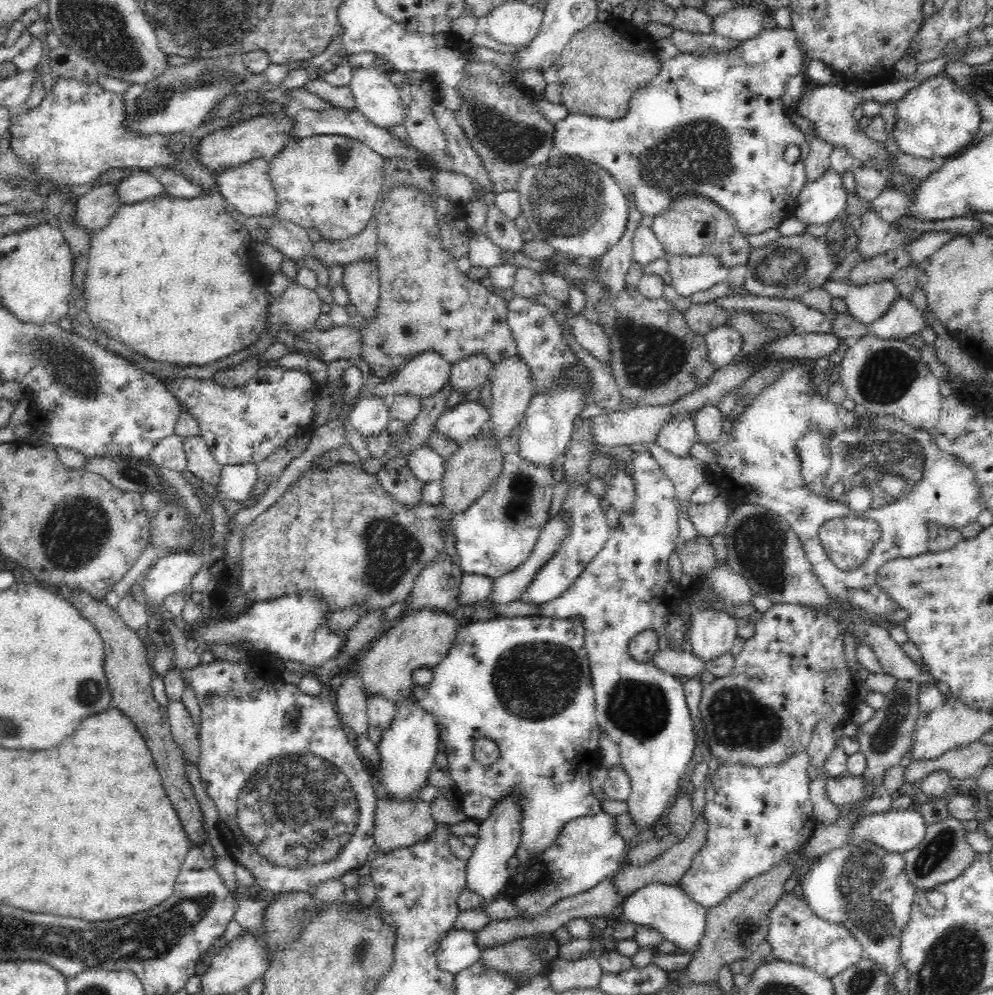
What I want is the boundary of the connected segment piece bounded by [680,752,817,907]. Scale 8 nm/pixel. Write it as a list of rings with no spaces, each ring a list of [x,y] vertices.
[[[806,752],[788,758],[784,764],[766,768],[746,768],[745,766],[719,766],[713,776],[712,785],[706,789],[706,805],[703,808],[707,824],[706,842],[692,859],[691,867],[680,880],[683,891],[694,902],[703,907],[722,904],[726,897],[742,888],[748,880],[766,874],[780,862],[802,850],[812,838],[817,819],[814,816],[810,784],[806,769],[809,756]]]

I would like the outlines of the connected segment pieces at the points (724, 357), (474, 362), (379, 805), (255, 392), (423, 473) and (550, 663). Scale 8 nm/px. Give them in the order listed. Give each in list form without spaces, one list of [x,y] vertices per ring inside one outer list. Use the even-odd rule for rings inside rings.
[[[724,325],[714,328],[705,336],[708,364],[713,364],[716,369],[732,364],[738,354],[740,343],[740,335],[733,328]]]
[[[476,353],[456,361],[450,374],[454,389],[469,392],[483,385],[491,377],[493,364],[484,353]]]
[[[377,798],[372,825],[373,848],[377,849],[372,849],[372,852],[382,855],[390,852],[391,849],[409,847],[434,832],[436,824],[437,822],[431,815],[431,804],[427,801],[399,802]]]
[[[279,364],[259,368],[246,384],[232,388],[223,387],[213,377],[167,377],[162,381],[197,420],[202,439],[222,466],[260,464],[290,436],[307,433],[318,416],[310,374]]]
[[[427,444],[408,453],[406,463],[416,480],[423,483],[442,481],[445,461]]]
[[[498,617],[485,621],[474,620],[466,627],[462,627],[454,640],[452,648],[446,653],[444,659],[432,669],[432,680],[425,686],[416,683],[412,687],[409,698],[403,704],[413,702],[417,704],[424,712],[430,713],[438,725],[438,735],[444,740],[444,748],[447,756],[447,770],[450,778],[454,781],[454,787],[458,791],[458,801],[460,810],[468,819],[476,823],[482,823],[488,820],[492,810],[509,797],[518,799],[519,810],[521,810],[520,838],[519,842],[524,844],[530,854],[541,853],[554,840],[554,837],[561,831],[568,820],[581,816],[594,816],[595,813],[602,812],[602,802],[594,796],[590,786],[590,773],[594,765],[599,765],[599,757],[602,753],[599,751],[600,727],[595,718],[595,701],[590,677],[589,660],[585,650],[585,630],[580,619],[552,619],[550,617],[516,617],[504,618]],[[478,738],[493,738],[501,751],[499,759],[484,767],[478,763],[474,757],[474,742]]]

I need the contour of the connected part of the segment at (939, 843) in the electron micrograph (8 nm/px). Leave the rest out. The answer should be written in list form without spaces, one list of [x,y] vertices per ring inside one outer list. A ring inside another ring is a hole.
[[[950,817],[928,827],[924,840],[916,848],[904,853],[904,859],[906,859],[904,868],[914,887],[923,890],[932,889],[938,884],[944,884],[962,876],[974,864],[977,852],[966,839],[966,832],[967,829],[961,820]]]

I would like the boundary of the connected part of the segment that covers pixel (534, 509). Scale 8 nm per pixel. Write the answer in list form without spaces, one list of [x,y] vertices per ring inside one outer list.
[[[505,450],[504,468],[502,468],[500,476],[492,482],[490,488],[470,504],[466,510],[449,516],[451,530],[456,538],[458,563],[465,574],[500,578],[500,576],[514,572],[528,558],[538,540],[541,529],[547,524],[550,496],[556,480],[551,475],[549,468],[532,466],[522,461],[522,457],[518,456],[514,450]]]

